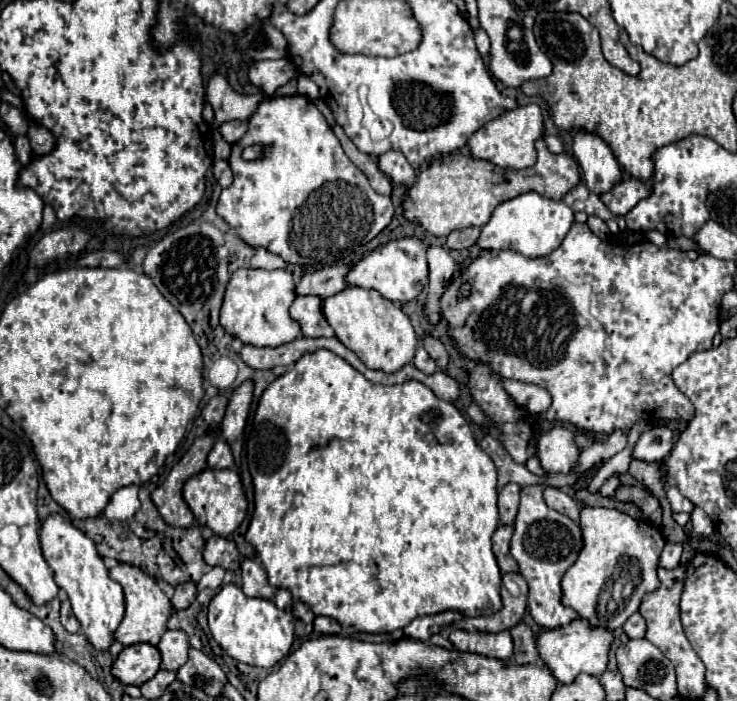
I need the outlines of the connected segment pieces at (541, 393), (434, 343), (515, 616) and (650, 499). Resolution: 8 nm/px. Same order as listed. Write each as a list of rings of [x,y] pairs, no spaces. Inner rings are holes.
[[[503,380],[503,388],[517,406],[525,408],[531,414],[541,414],[551,406],[551,396],[541,386],[525,384],[525,382],[517,382],[517,380]]]
[[[425,334],[425,336],[423,336],[423,348],[425,348],[425,350],[429,352],[429,356],[437,362],[437,366],[439,366],[441,370],[445,370],[447,360],[449,360],[445,346],[443,346],[437,338],[433,338],[431,334]]]
[[[505,574],[505,580],[501,584],[503,608],[491,616],[463,618],[461,622],[457,622],[453,626],[467,630],[467,632],[493,632],[493,634],[511,630],[521,622],[521,618],[525,614],[527,594],[529,594],[529,588],[521,574]]]
[[[621,484],[621,490],[617,490],[615,498],[617,500],[635,502],[643,510],[643,520],[647,520],[647,522],[651,522],[655,526],[661,524],[661,506],[659,506],[659,500],[647,488]]]

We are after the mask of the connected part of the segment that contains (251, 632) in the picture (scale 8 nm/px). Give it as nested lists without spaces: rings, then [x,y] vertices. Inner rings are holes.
[[[235,584],[223,586],[209,604],[209,628],[215,642],[237,662],[273,668],[293,644],[293,614],[279,610],[271,600],[249,598]]]

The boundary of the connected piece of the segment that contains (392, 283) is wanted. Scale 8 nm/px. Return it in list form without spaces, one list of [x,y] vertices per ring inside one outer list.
[[[401,238],[383,244],[379,250],[373,250],[371,254],[365,254],[347,274],[347,282],[361,288],[377,290],[383,298],[391,302],[409,302],[421,294],[425,284],[429,282],[429,268],[427,268],[427,242],[419,238]]]

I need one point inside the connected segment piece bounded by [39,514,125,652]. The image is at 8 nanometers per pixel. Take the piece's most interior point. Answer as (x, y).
(98, 603)

